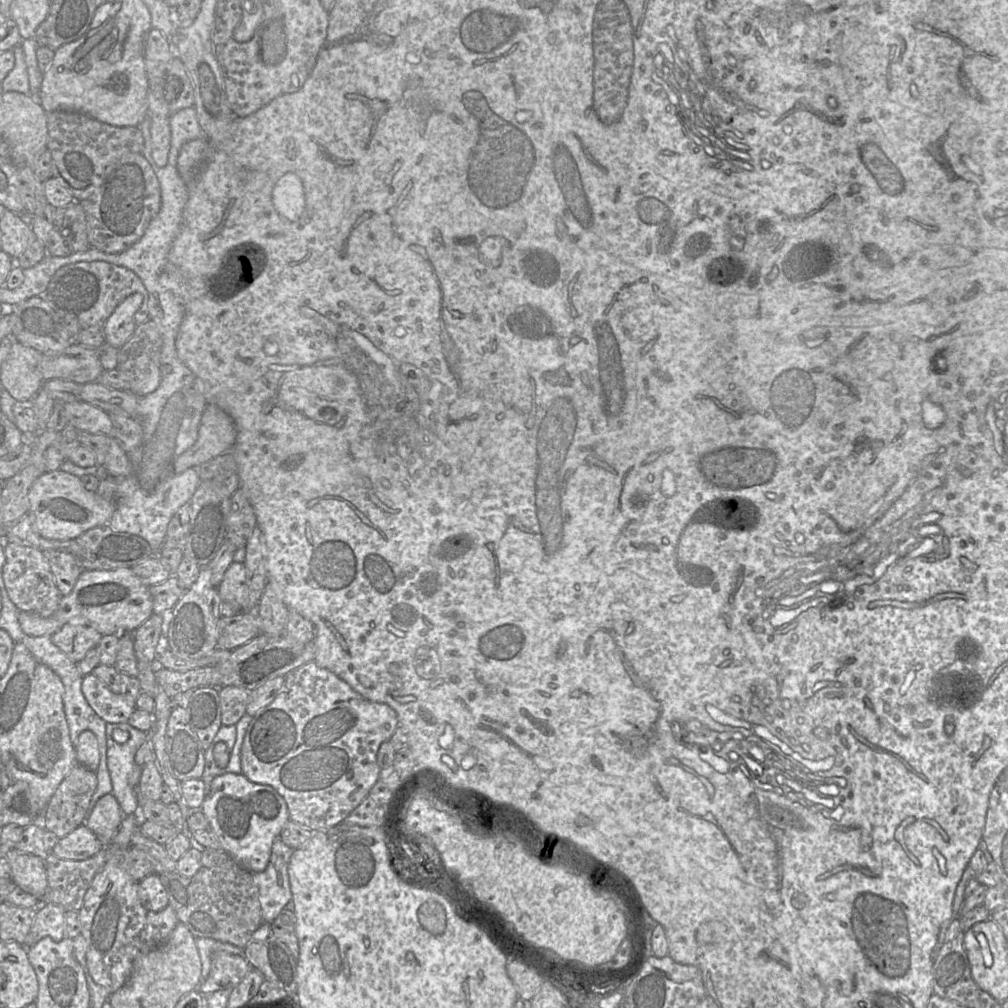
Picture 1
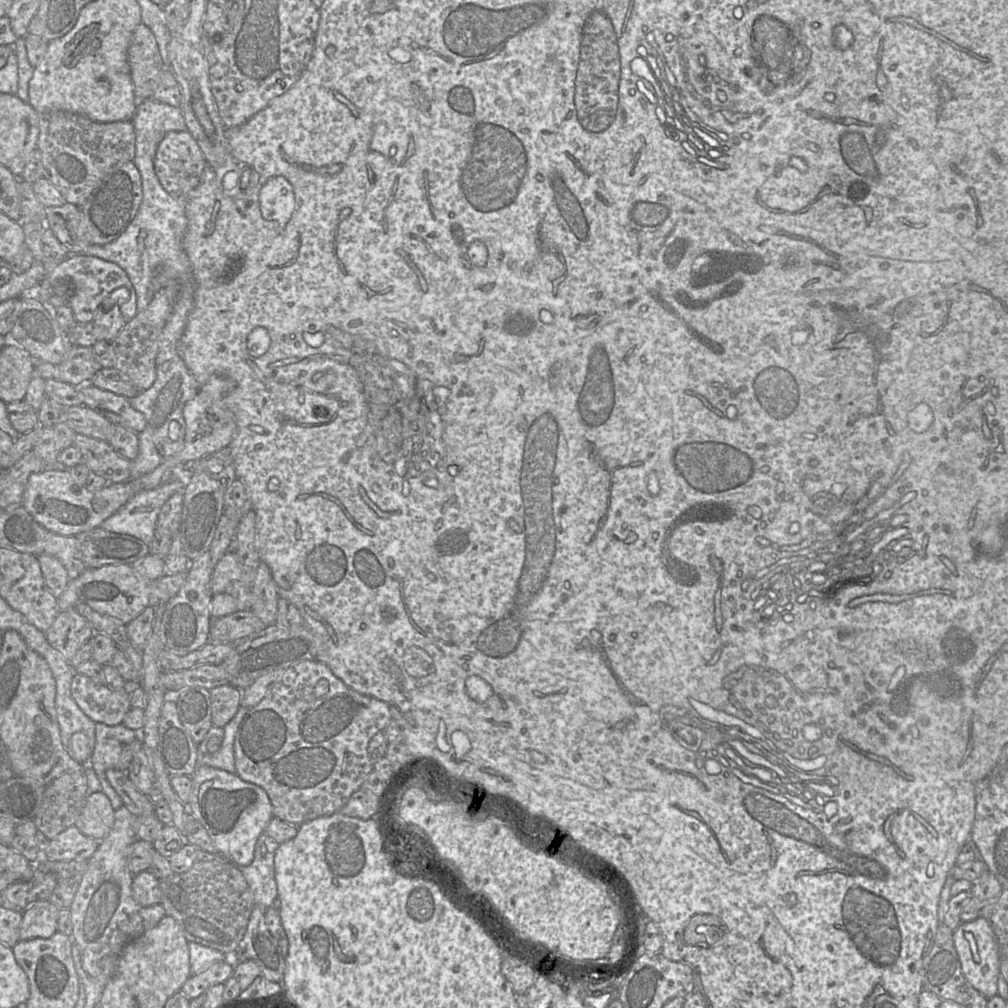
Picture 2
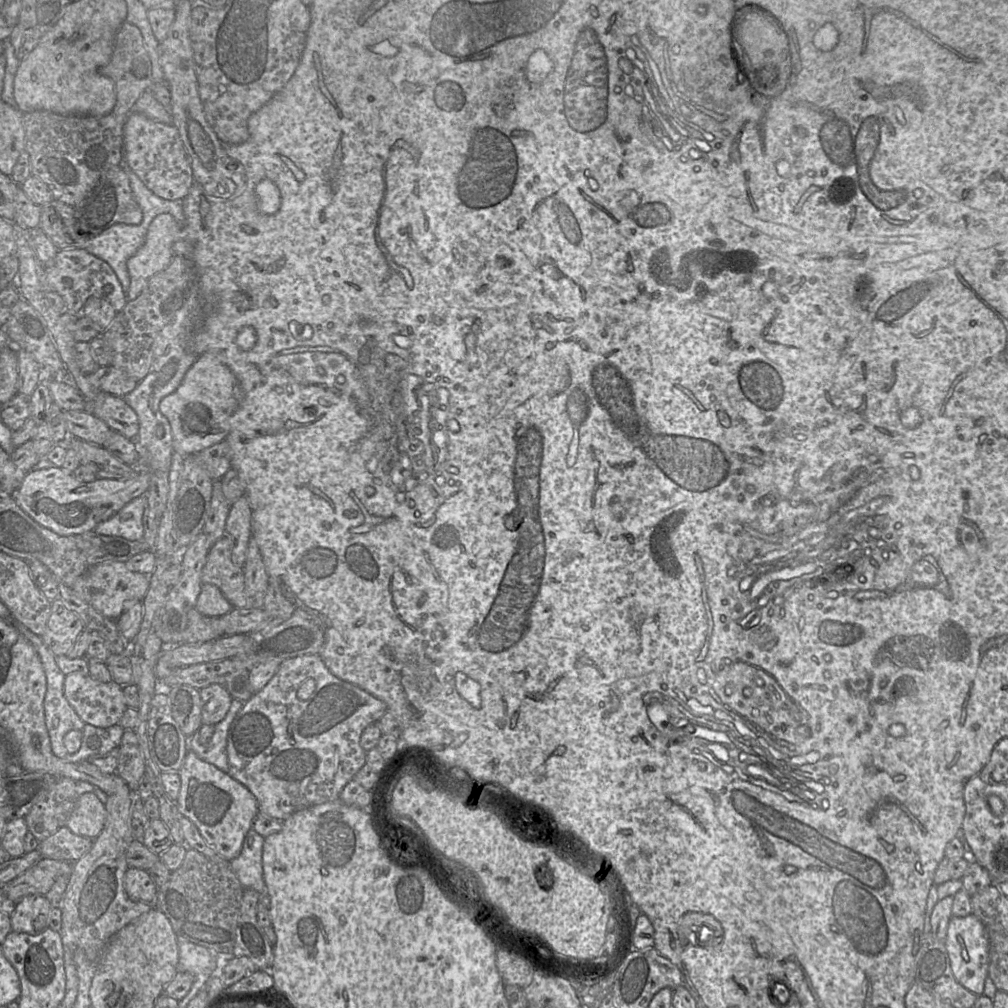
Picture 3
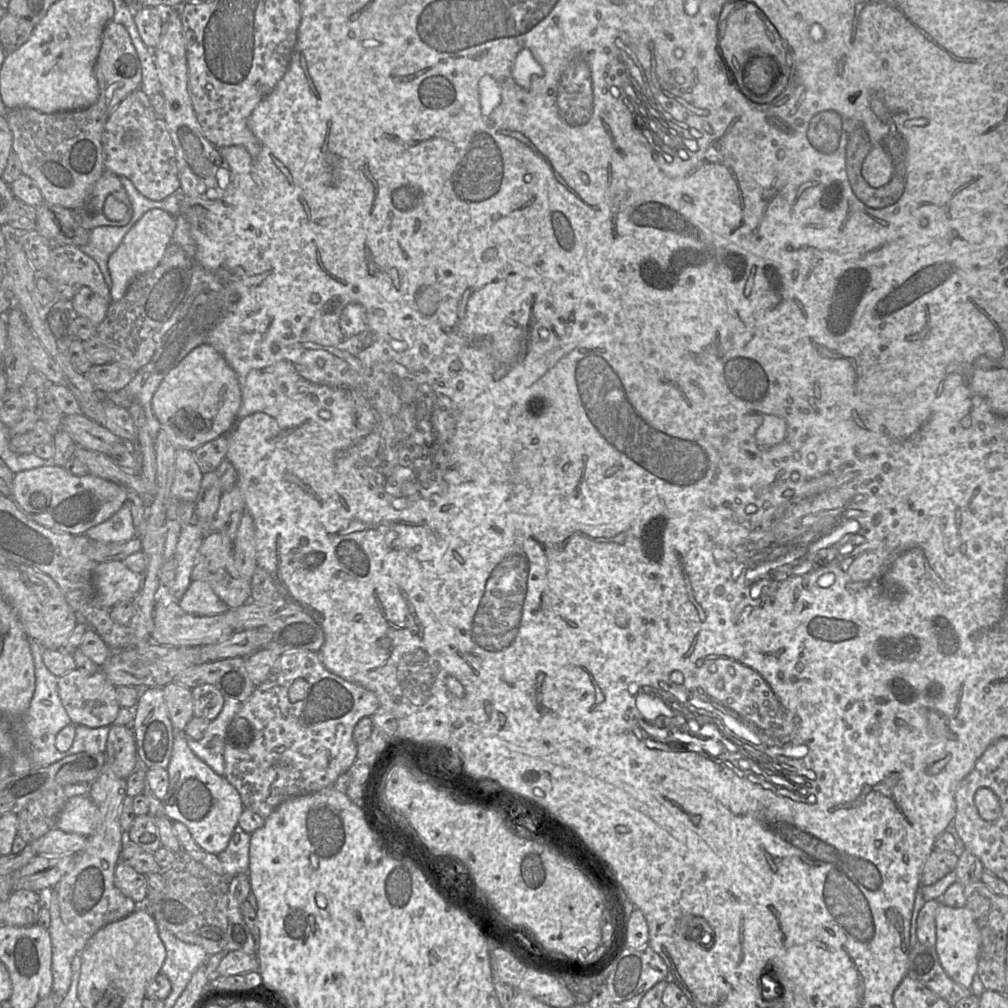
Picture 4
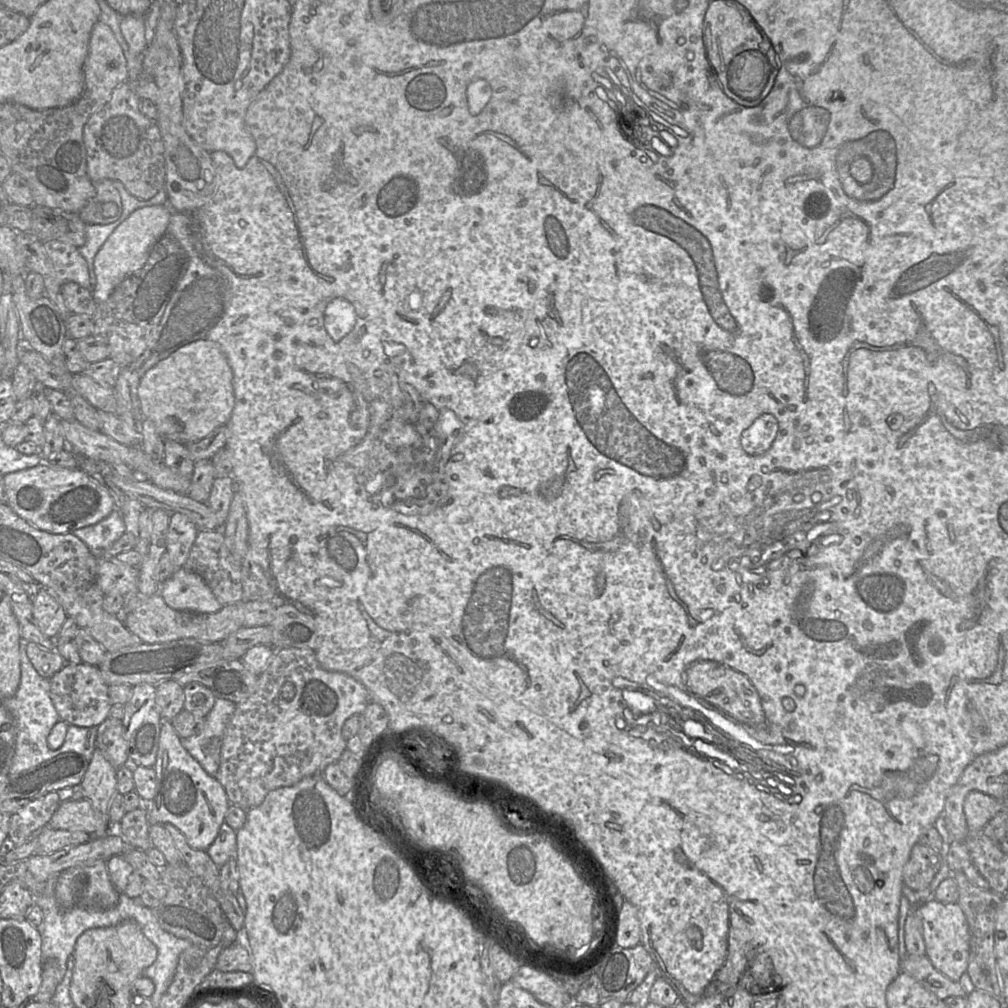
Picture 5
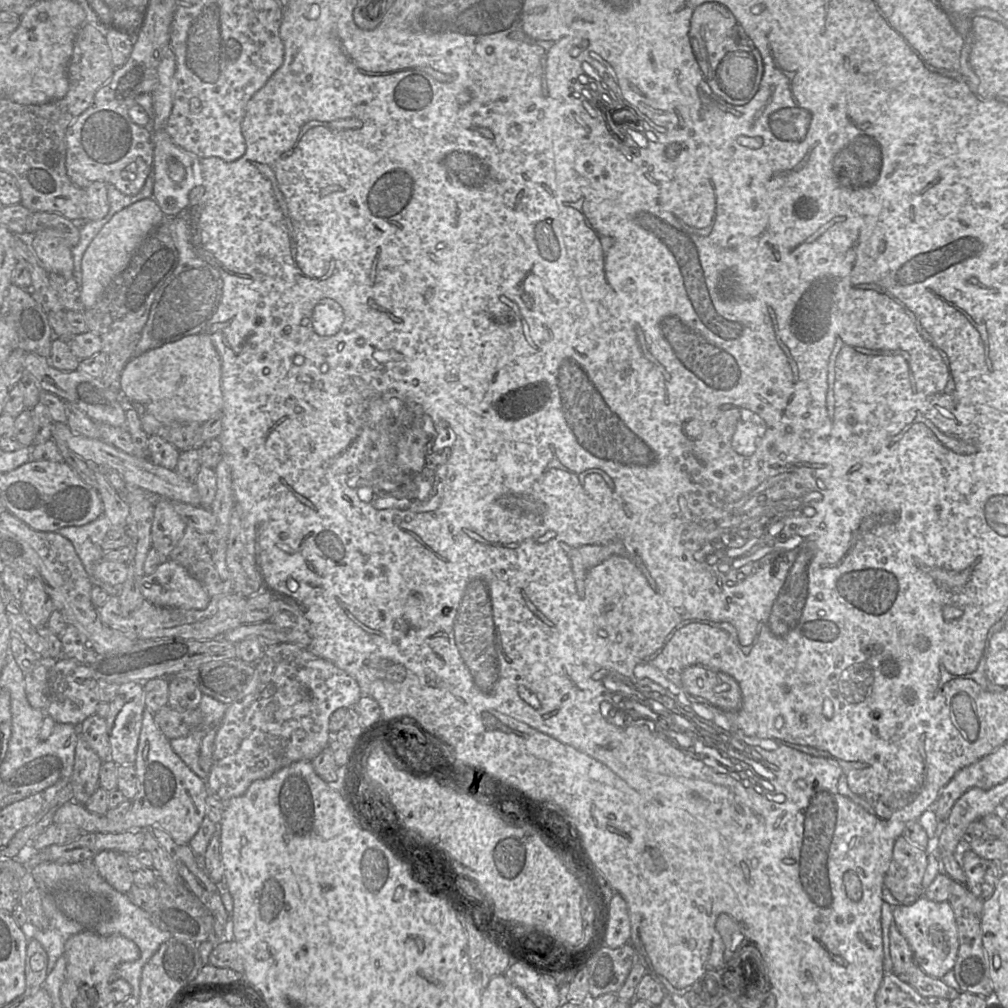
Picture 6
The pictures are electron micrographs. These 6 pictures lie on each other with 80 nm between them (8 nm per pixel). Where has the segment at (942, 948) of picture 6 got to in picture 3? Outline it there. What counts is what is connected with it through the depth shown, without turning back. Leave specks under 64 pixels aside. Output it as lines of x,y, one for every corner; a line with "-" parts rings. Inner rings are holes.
973,913
965,917
952,916
944,943
956,980
977,996
983,995
989,969
989,938
981,920

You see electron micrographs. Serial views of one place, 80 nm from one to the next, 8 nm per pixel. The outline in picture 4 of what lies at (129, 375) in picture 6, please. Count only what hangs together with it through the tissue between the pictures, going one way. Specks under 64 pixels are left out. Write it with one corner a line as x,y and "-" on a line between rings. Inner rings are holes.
207,342
194,348
163,379
152,398
152,410
168,441
176,449
194,451
203,444
227,435
241,406
241,388
236,373
224,357

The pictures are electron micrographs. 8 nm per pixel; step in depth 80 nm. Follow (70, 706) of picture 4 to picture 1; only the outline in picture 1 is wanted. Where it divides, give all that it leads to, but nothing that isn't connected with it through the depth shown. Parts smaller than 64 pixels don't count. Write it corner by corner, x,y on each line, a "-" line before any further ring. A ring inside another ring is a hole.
83,676
82,692
91,708
106,723
127,723
137,709
134,700
112,692
97,676

